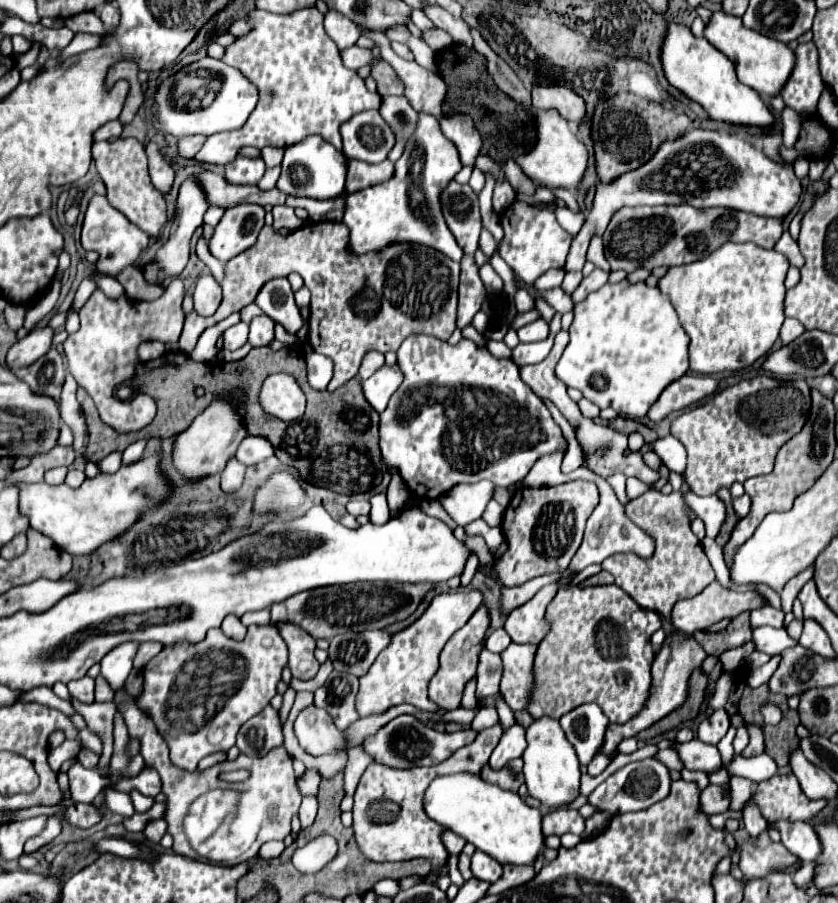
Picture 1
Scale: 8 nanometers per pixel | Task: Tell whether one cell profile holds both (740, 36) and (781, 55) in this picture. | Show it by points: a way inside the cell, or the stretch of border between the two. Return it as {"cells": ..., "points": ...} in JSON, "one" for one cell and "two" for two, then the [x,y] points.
{"cells":"one","points":[[761,44]]}

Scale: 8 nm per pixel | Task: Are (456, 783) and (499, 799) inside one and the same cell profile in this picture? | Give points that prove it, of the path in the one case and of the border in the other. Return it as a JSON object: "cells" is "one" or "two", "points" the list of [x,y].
{"cells":"one","points":[[492,806]]}

